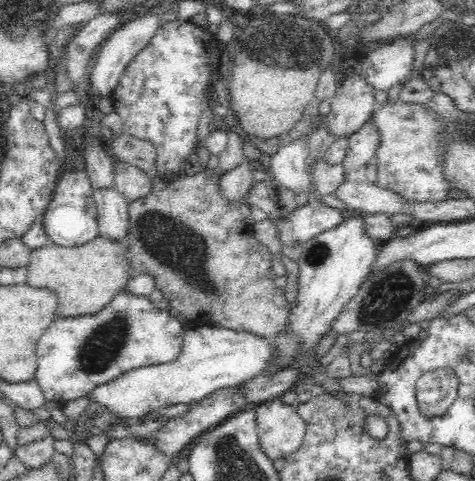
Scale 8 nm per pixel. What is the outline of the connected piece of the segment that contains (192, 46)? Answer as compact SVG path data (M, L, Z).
M176 18L174 20L168 20L168 22L161 23L156 31L156 34L152 37L152 40L148 44L146 44L146 48L142 48L142 50L138 51L138 54L134 56L130 62L128 62L128 66L126 66L126 70L122 73L116 88L111 92L110 96L112 97L112 104L115 106L114 110L120 118L125 122L124 123L124 132L131 137L136 137L140 139L150 140L154 146L156 146L157 158L155 161L155 172L158 173L158 176L165 173L173 173L173 174L183 174L184 169L183 165L187 159L195 159L197 146L197 137L196 137L196 128L198 126L198 120L201 114L201 107L205 100L206 90L209 88L209 84L211 83L212 72L217 68L217 64L220 61L220 50L218 49L218 44L215 41L216 36L214 36L208 28L201 26L196 26L196 24L192 23L189 20L183 20L180 18Z

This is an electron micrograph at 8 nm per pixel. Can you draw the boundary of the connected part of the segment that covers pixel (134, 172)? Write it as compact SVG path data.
M114 159L114 189L124 196L130 204L138 198L147 196L154 186L151 180L142 170L131 164Z

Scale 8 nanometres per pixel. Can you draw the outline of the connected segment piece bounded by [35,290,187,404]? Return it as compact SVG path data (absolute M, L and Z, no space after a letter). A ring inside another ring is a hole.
M124 290L114 296L108 305L94 314L79 317L55 317L37 342L37 371L35 379L46 400L59 404L73 398L87 396L98 385L114 380L117 376L135 368L164 364L174 360L183 346L186 328L168 310L160 310L150 303L148 297L133 296Z

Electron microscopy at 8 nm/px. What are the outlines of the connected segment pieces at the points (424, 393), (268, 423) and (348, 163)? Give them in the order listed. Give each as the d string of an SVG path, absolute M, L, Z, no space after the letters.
M450 369L424 373L415 385L416 404L426 418L440 416L456 400L458 379Z
M278 398L259 403L254 409L257 416L258 437L266 457L270 460L285 458L300 448L305 438L305 422L296 412L295 405L288 405Z
M372 121L365 123L359 130L350 136L349 146L341 163L345 173L354 172L360 168L372 168L375 153L378 150L378 131Z

